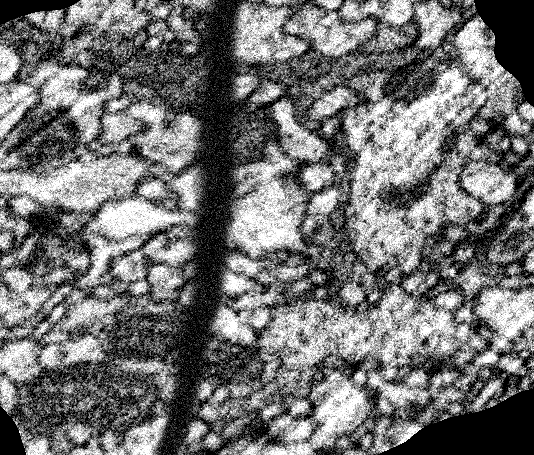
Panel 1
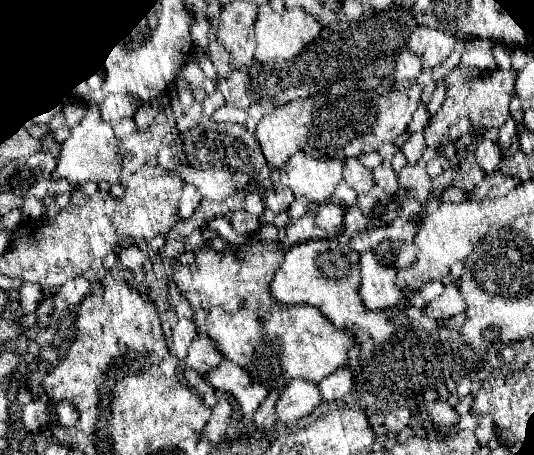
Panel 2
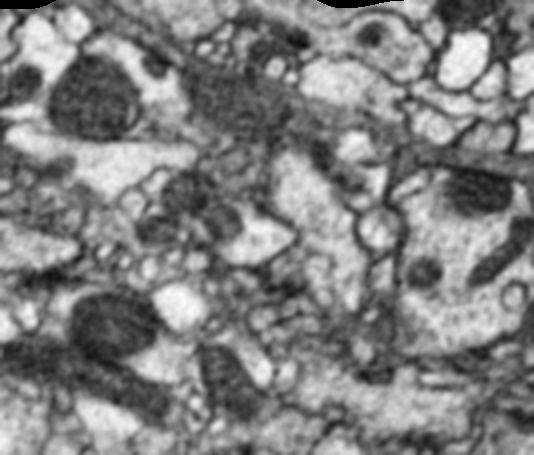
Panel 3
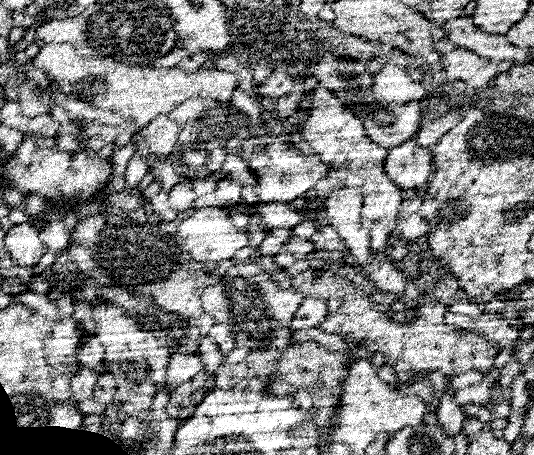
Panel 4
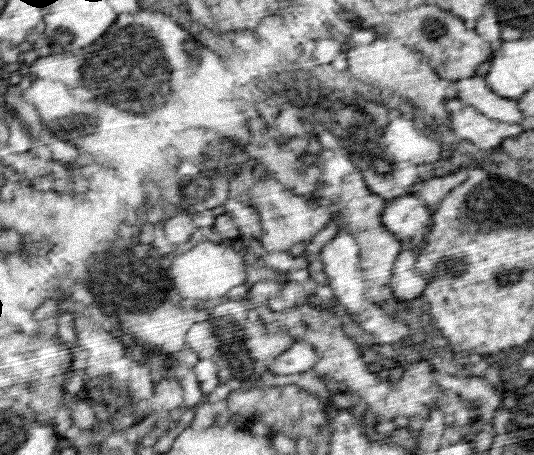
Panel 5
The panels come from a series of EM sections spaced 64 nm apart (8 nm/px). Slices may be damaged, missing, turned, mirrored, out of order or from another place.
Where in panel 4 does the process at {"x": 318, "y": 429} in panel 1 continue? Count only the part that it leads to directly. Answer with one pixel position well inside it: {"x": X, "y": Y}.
{"x": 368, "y": 407}

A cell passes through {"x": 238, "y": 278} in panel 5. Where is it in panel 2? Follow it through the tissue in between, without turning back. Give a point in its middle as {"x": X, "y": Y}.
{"x": 315, "y": 179}

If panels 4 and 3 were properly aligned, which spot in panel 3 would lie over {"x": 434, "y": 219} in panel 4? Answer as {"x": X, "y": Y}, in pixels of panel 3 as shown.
{"x": 406, "y": 279}

